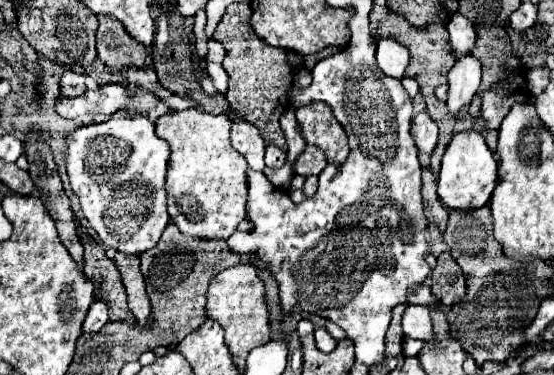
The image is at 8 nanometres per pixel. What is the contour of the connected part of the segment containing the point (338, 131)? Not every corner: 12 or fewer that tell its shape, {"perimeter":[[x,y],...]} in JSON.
{"perimeter":[[327,104],[297,108],[307,144],[327,162],[347,158],[347,134]]}

